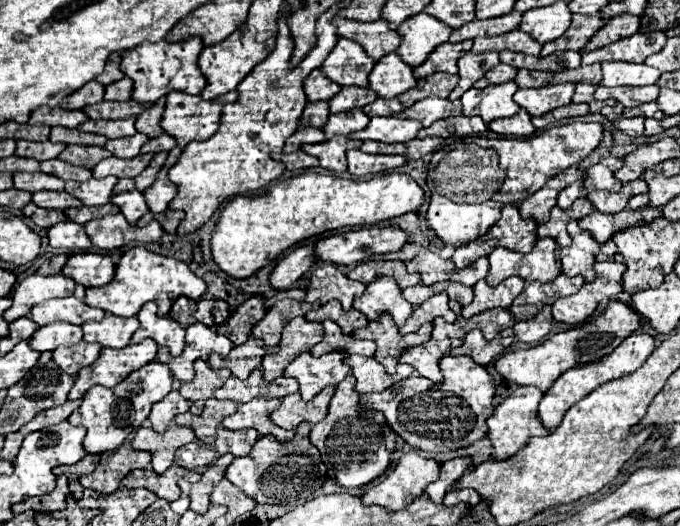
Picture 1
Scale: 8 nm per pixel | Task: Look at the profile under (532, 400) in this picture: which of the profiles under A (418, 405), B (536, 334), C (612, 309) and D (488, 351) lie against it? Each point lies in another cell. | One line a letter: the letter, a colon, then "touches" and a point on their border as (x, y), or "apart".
A: touches (486, 419)
B: apart
C: touches (532, 385)
D: apart

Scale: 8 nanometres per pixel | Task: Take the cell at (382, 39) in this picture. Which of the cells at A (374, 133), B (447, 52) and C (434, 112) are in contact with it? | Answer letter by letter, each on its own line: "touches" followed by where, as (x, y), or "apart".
A: apart
B: apart
C: apart

